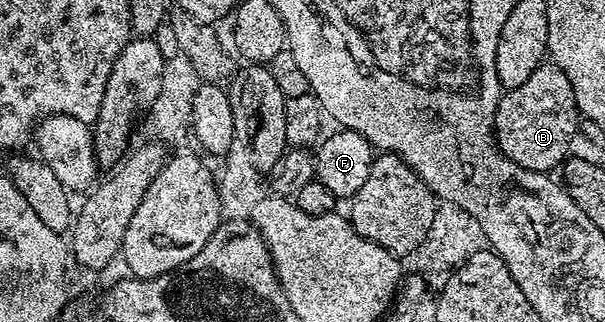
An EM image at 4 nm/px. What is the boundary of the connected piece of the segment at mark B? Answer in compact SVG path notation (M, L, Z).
M544 61L522 85L504 90L499 96L497 113L495 114L495 140L499 151L509 157L517 165L534 171L548 173L555 170L572 154L571 142L575 139L575 130L581 124L577 97L573 97L573 85L569 85L569 77L553 62Z

